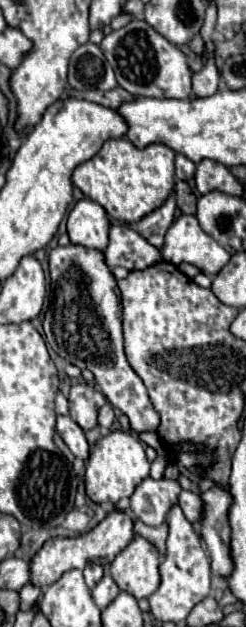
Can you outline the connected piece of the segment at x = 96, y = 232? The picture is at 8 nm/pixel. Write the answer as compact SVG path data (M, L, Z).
M91 199L77 201L67 217L67 233L71 243L103 251L109 239L109 219L105 209Z

